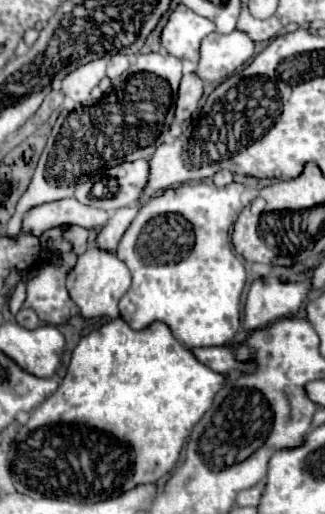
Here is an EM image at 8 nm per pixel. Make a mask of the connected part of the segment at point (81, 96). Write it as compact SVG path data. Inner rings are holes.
M100 58L100 60L88 62L88 64L76 68L74 72L70 72L62 80L62 90L74 102L84 102L90 98L92 88L98 86L98 82L104 76L106 76L106 58Z

